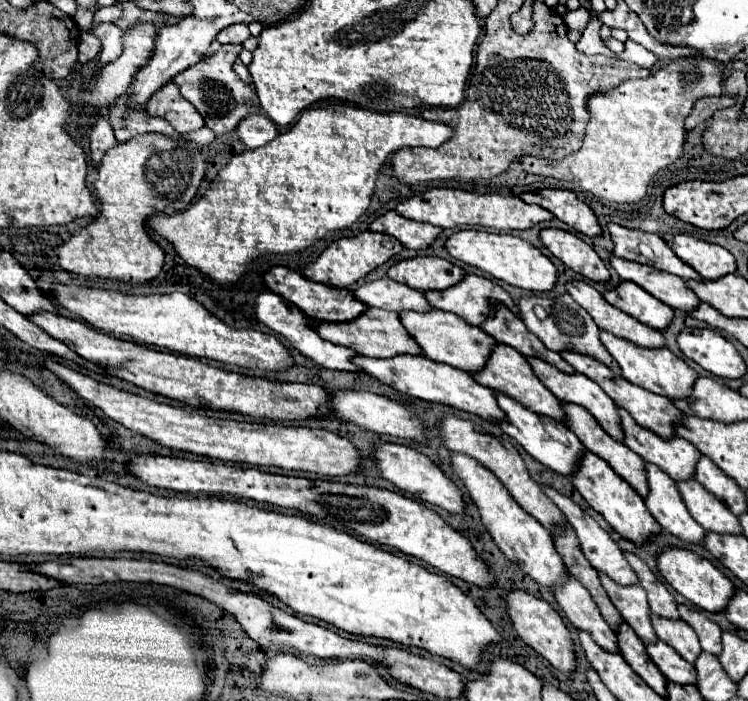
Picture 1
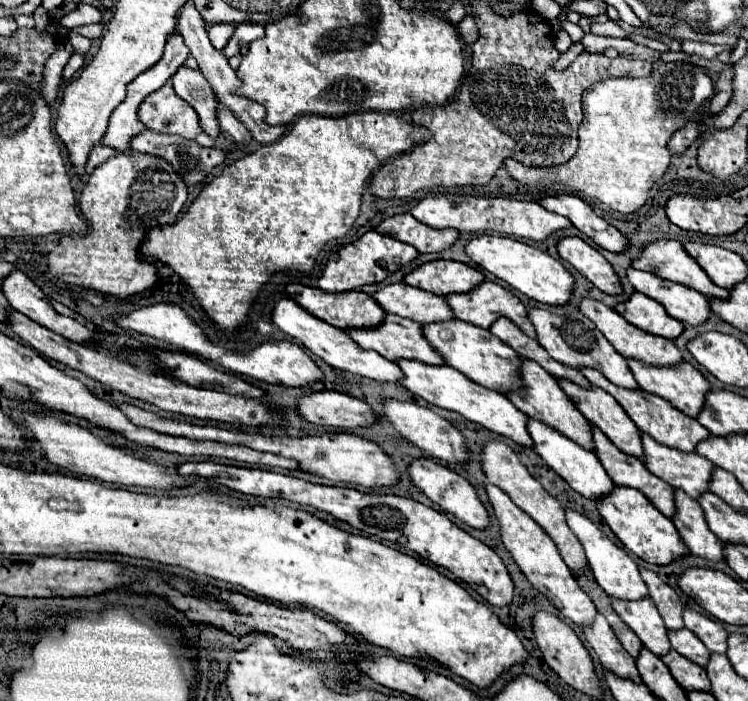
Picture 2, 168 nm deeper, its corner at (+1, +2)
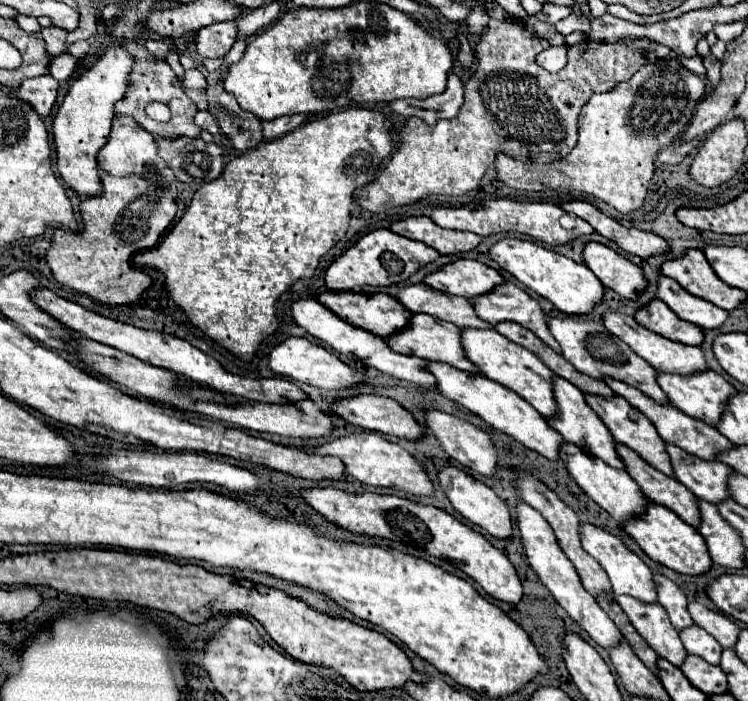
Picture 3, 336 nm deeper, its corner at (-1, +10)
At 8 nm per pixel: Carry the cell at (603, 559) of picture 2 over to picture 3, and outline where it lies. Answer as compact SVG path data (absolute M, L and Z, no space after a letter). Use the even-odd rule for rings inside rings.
M582 523L580 525L580 535L582 535L582 547L604 567L604 571L610 577L614 595L630 595L634 599L640 599L644 603L654 603L656 601L656 585L652 579L652 571L650 567L638 557L634 555L618 537L606 533L600 527L594 527L590 523Z

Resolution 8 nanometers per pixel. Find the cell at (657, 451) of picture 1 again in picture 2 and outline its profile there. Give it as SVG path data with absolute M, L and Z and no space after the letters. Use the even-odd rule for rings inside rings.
M646 433L642 435L642 447L644 447L642 463L650 473L658 475L672 487L686 491L692 499L708 491L710 471L714 469L712 461L698 455L696 451L686 453L686 451L678 451L662 443L656 443Z

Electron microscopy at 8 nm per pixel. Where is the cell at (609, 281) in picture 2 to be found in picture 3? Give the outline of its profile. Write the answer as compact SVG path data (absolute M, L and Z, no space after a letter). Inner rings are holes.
M588 243L584 247L584 261L608 289L614 289L624 299L634 301L648 287L642 269L606 245Z

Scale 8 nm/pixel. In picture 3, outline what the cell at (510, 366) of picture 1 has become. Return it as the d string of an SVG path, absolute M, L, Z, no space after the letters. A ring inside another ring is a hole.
M556 377L554 379L554 395L556 395L556 403L558 403L558 415L548 419L548 423L572 445L578 445L580 449L584 449L584 453L592 455L592 457L600 457L604 463L612 465L614 469L624 469L624 463L620 459L620 455L616 453L616 439L612 437L612 433L606 429L606 425L600 421L600 417L588 407L584 393L576 387L572 387L568 381Z

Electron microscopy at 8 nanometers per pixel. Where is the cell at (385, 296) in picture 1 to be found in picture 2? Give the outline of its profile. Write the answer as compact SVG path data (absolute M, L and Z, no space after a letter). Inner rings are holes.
M406 283L384 285L372 297L386 313L396 313L400 317L418 321L422 325L454 319L452 309L444 301L444 297L432 295L418 287L410 287Z

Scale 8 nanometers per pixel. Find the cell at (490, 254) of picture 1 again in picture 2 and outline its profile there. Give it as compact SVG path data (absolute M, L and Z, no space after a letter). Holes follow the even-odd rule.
M480 235L480 237L472 237L466 243L464 253L476 265L494 273L498 279L506 281L510 287L522 291L530 299L536 299L536 301L548 303L548 305L564 305L570 299L574 277L570 275L570 271L558 259L550 257L548 253L544 253L536 247L530 247L530 245L526 245L522 241L516 241L512 237Z

